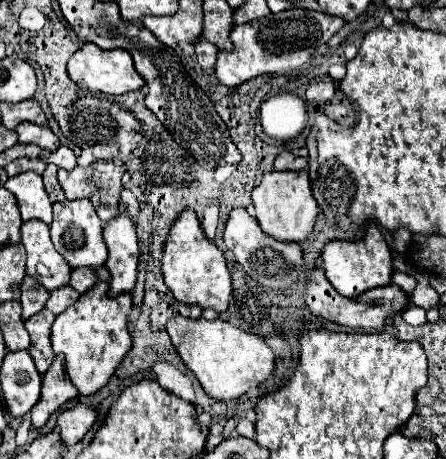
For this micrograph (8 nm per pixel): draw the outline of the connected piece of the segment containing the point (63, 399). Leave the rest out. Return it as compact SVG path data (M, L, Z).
M57 355L49 367L49 371L43 375L43 387L41 387L41 399L31 409L31 423L35 429L41 429L49 415L57 409L61 409L67 401L75 399L79 395L77 387L71 383L67 371L65 371L65 359L63 355Z

